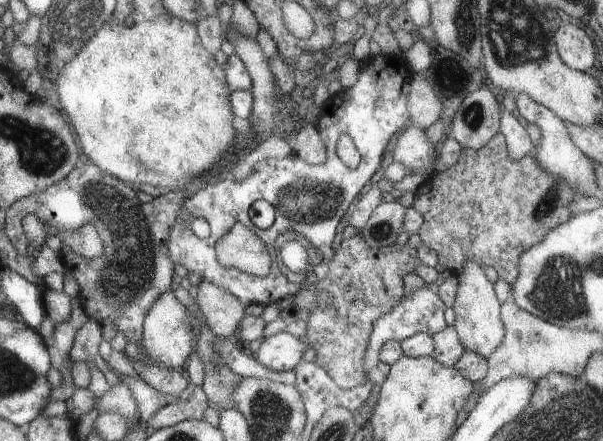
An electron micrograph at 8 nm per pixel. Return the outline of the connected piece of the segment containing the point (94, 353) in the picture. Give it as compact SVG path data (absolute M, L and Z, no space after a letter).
M90 319L77 331L75 341L73 341L73 347L71 347L71 351L69 351L69 356L72 363L81 361L83 363L94 364L103 374L106 383L111 388L119 385L122 379L115 375L115 371L111 371L109 363L106 363L99 356L98 345L101 340L100 325L95 322L94 319Z

